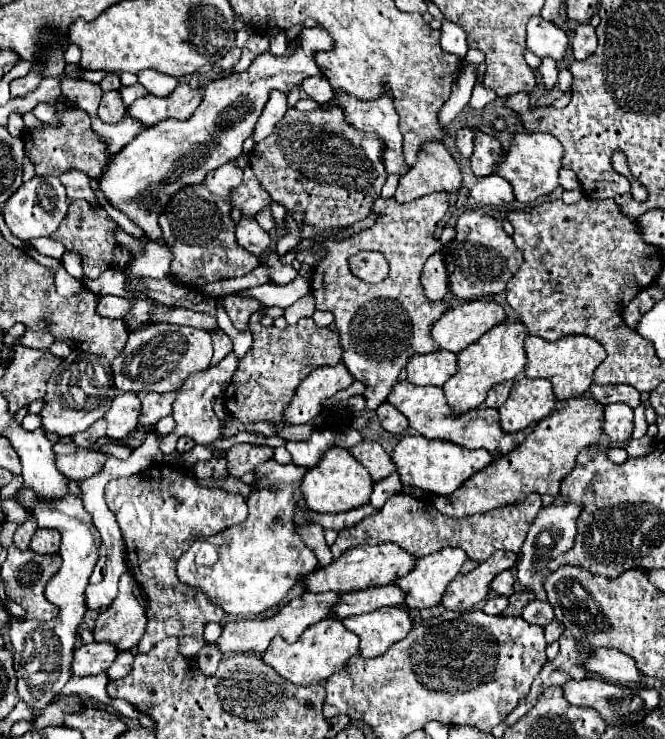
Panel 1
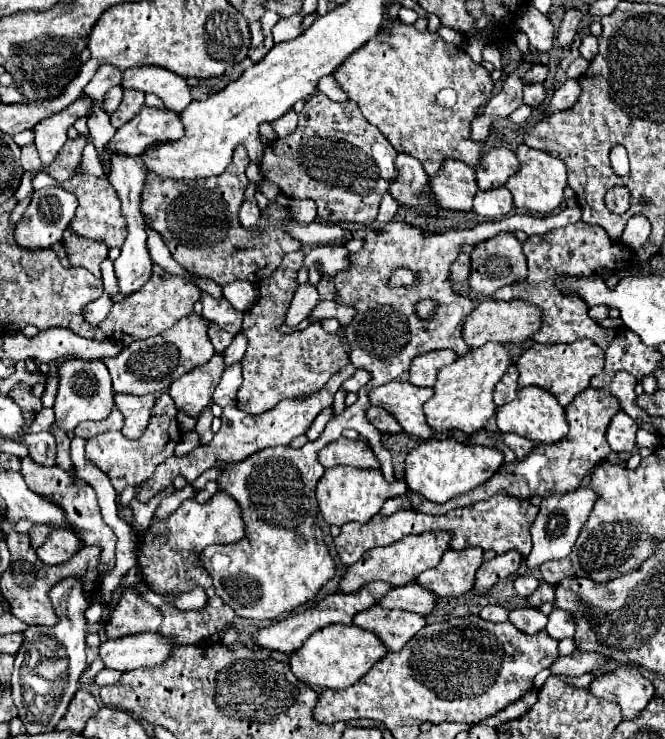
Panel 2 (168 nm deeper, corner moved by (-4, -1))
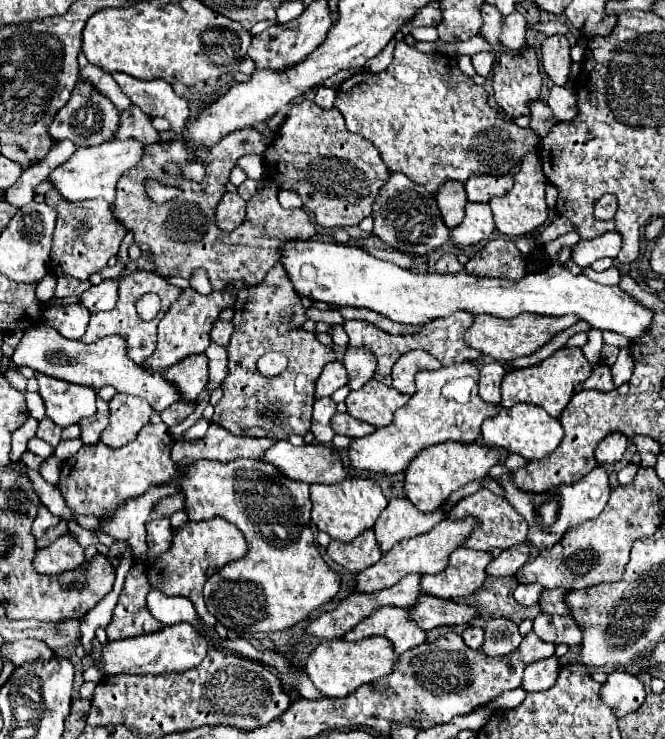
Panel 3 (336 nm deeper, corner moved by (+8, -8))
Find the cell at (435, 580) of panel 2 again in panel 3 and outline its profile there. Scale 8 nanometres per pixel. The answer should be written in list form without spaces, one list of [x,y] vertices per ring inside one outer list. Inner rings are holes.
[[[458,548],[450,556],[450,564],[446,572],[424,576],[422,578],[422,590],[426,594],[458,600],[464,596],[470,596],[478,588],[482,588],[484,580],[488,578],[486,568],[492,562],[490,552],[476,552],[470,548]]]

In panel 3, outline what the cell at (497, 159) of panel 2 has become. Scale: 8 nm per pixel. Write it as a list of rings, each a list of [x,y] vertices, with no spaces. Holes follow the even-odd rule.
[[[472,176],[466,182],[470,202],[490,202],[494,196],[504,196],[512,190],[512,176]]]

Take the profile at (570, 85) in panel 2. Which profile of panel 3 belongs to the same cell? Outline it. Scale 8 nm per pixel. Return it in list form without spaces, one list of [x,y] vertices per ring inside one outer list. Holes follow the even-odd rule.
[[[398,42],[394,60],[384,72],[362,74],[362,82],[338,86],[334,106],[344,114],[346,128],[370,140],[392,172],[406,174],[410,180],[424,184],[432,194],[448,180],[466,182],[470,174],[510,174],[522,162],[524,154],[538,148],[538,136],[530,128],[520,128],[514,120],[500,118],[488,104],[486,90],[460,72],[454,56],[424,54],[406,46],[406,42]]]

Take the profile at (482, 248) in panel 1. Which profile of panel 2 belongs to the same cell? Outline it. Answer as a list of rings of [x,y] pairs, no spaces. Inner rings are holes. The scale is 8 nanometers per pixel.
[[[498,233],[496,237],[474,245],[470,259],[472,259],[472,275],[468,279],[468,285],[476,297],[492,297],[500,287],[524,281],[528,275],[522,243],[512,233]]]

